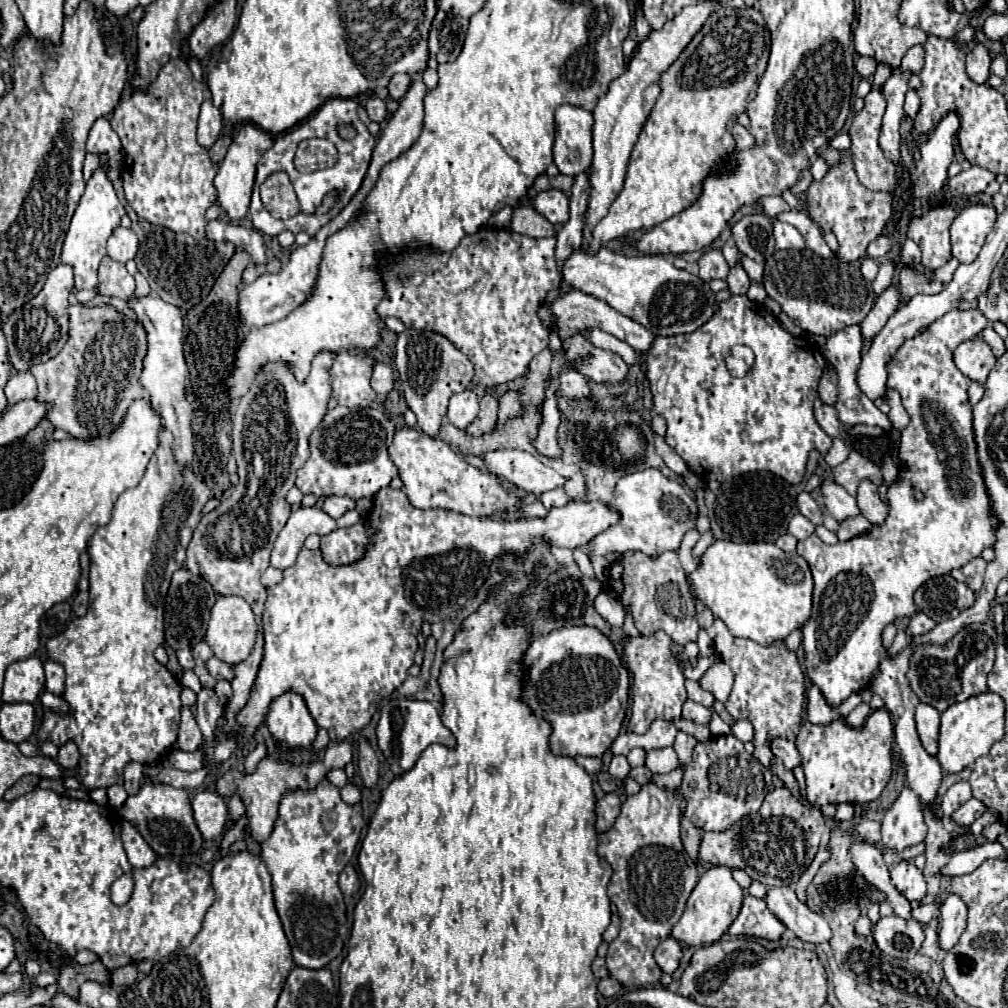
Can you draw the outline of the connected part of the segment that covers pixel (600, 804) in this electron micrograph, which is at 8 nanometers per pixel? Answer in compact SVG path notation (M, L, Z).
M606 793L602 799L596 801L596 807L594 807L594 813L596 813L596 831L602 833L602 831L608 831L616 817L620 815L620 799L616 793Z

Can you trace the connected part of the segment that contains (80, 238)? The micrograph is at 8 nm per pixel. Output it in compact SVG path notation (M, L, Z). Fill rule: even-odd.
M100 155L100 163L102 165L86 181L86 191L78 201L78 207L74 211L74 217L62 247L62 263L68 263L74 267L76 289L94 289L98 285L98 263L106 255L106 241L112 235L112 231L120 225L120 217L126 213L122 203L116 197L116 191L110 179L106 177L106 167L108 167L106 155Z

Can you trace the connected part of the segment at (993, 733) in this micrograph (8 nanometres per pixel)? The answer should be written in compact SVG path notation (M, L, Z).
M994 691L970 697L962 703L954 703L942 713L940 723L940 749L936 759L946 773L960 773L964 767L970 767L978 757L986 755L990 747L1000 741L1004 735L1004 703Z

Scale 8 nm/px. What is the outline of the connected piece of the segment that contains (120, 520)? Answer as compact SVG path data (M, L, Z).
M162 429L160 431L160 445L158 445L158 451L154 451L148 467L146 467L146 473L142 477L142 481L136 485L135 488L127 490L122 493L114 505L114 511L112 511L112 521L110 525L106 527L100 527L90 543L88 543L88 555L90 555L90 607L88 607L88 613L84 617L78 617L78 619L72 619L68 623L68 627L46 641L46 655L48 659L60 663L66 671L66 691L64 691L64 699L68 701L72 713L68 717L62 717L58 713L44 713L44 719L42 719L42 727L40 727L40 739L42 741L52 741L53 744L60 747L62 743L66 743L68 739L76 741L78 749L80 749L80 761L84 763L84 769L80 769L84 773L84 787L86 789L98 789L98 787L110 787L114 783L122 785L122 773L124 773L124 765L128 761L138 761L138 763L144 763L144 765L150 765L150 763L160 763L166 759L166 755L176 749L176 735L178 735L178 715L180 715L180 691L182 691L182 685L172 677L172 673L160 665L156 659L154 659L154 649L156 645L162 645L164 643L164 599L166 599L166 593L168 593L168 587L170 587L170 577L176 569L184 567L184 557L186 557L186 547L192 539L192 533L196 529L196 525L200 523L202 519L202 507L208 503L210 499L210 489L206 487L204 481L200 481L194 471L186 465L180 465L176 463L174 459L174 435L168 431L168 429Z

